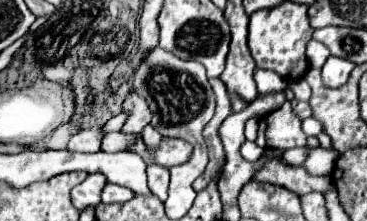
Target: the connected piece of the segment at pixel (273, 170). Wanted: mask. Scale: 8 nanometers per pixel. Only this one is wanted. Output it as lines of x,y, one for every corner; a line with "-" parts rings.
272,159
268,161
256,175
256,181
266,181
266,183
274,183
280,187
286,187
288,191
296,193
296,195
306,195
312,191
330,191
336,185
332,183
330,176
312,176
304,171
304,167
292,167
282,163
282,159

